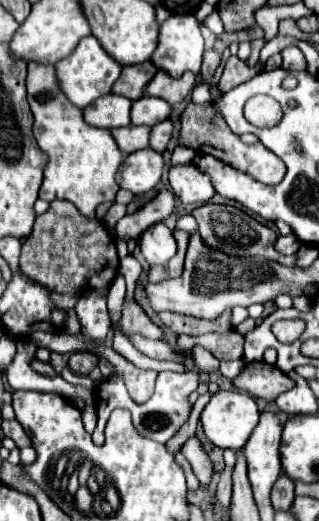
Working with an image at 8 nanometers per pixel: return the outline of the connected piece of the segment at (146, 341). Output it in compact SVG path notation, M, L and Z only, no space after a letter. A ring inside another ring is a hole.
M134 334L132 336L132 344L146 356L150 358L156 358L156 360L176 360L180 362L182 356L180 354L174 354L170 346L166 346L162 340L152 340L152 338L146 338L142 334Z

